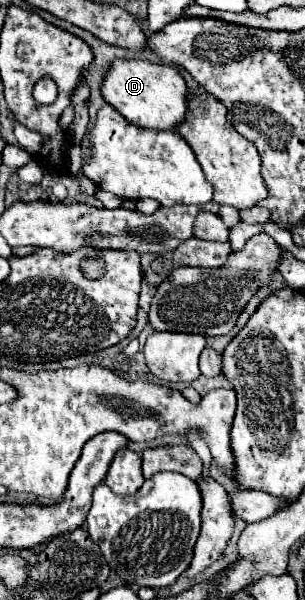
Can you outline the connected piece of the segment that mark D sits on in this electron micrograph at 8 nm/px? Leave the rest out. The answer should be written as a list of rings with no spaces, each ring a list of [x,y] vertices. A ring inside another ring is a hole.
[[[117,59],[101,85],[101,93],[105,101],[111,103],[127,121],[145,129],[175,129],[175,125],[183,121],[183,113],[187,113],[187,83],[169,65],[155,65],[137,59]]]

